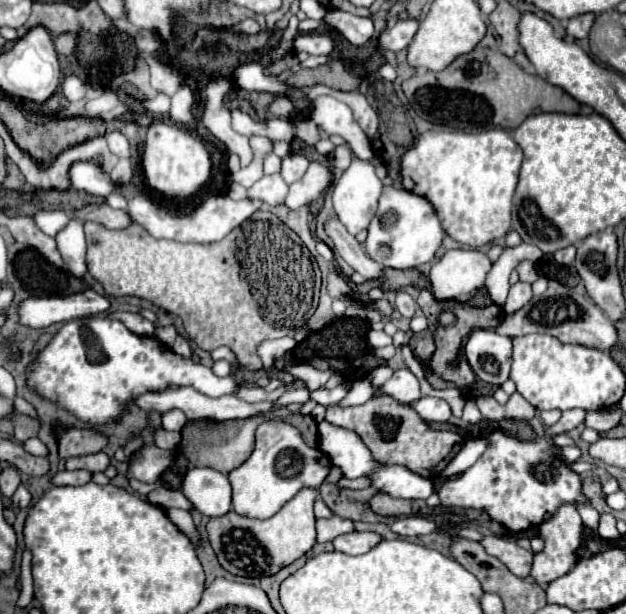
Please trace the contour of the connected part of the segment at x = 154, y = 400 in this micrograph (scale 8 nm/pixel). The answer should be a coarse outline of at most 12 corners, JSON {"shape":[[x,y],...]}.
{"shape":[[188,388],[142,394],[136,406],[188,420],[232,420],[270,412],[272,402],[210,398]]}

